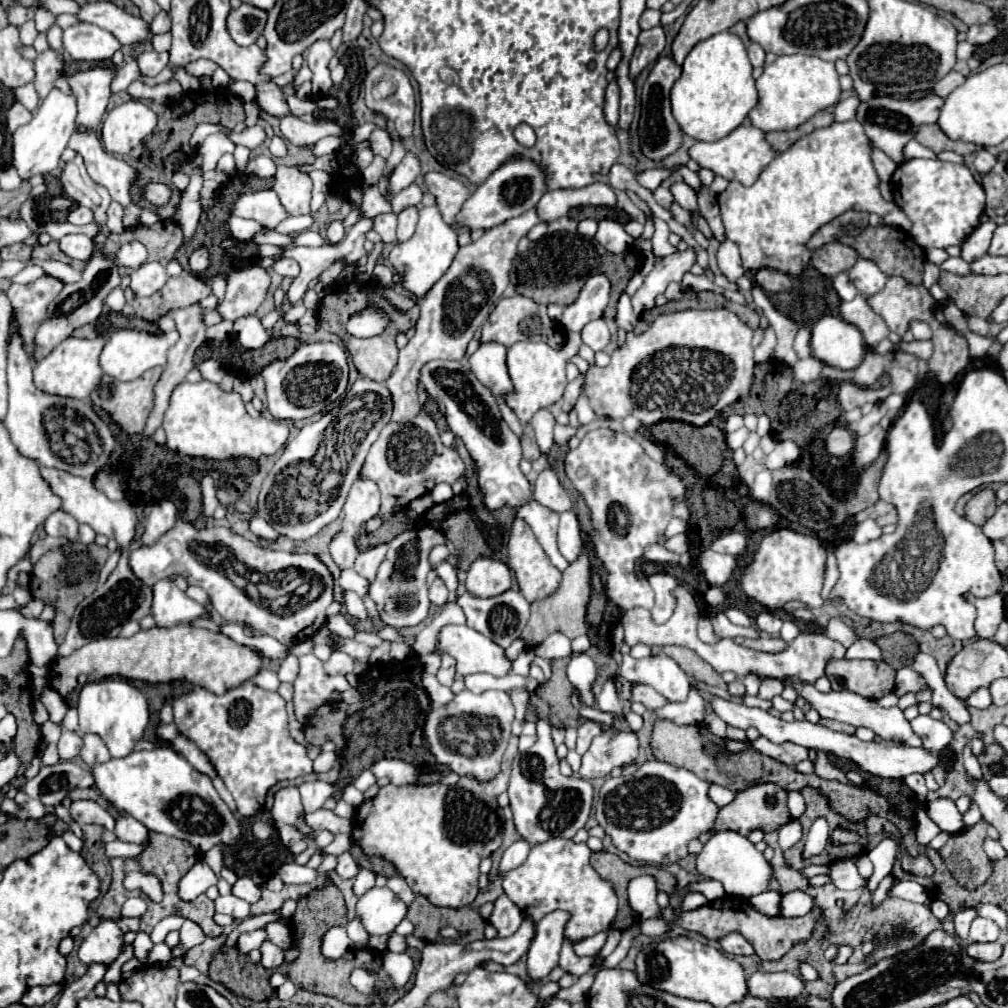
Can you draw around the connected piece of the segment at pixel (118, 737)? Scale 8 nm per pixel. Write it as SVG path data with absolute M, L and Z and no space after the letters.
M105 679L87 683L79 695L79 731L99 735L109 747L111 757L127 757L135 743L143 737L149 723L149 707L143 693L125 679Z

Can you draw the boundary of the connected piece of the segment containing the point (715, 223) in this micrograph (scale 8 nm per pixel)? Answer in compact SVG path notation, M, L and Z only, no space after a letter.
M701 185L699 195L697 195L697 205L699 205L699 213L701 217L709 223L715 239L723 239L725 231L723 231L723 223L721 223L721 215L719 215L719 205L717 199L709 193L709 189L705 185Z

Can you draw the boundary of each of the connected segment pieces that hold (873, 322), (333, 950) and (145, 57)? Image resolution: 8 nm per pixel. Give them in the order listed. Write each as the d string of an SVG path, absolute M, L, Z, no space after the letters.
M857 295L849 303L843 301L839 305L839 315L843 317L843 321L851 321L851 325L855 325L863 333L863 339L869 347L875 347L889 335L885 321L867 305L867 299L863 295Z
M331 927L331 929L325 933L323 941L321 941L321 951L323 951L323 955L325 955L327 959L339 959L339 957L343 957L351 947L353 947L353 943L351 943L351 939L347 937L345 927Z
M143 51L143 53L137 57L137 63L139 63L141 73L145 73L145 75L157 75L157 73L161 73L161 69L169 63L169 53L167 53L167 51L163 51L163 53Z

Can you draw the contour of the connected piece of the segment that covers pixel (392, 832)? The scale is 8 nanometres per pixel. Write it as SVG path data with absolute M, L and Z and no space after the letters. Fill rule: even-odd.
M511 737L509 747L501 761L501 771L495 775L495 779L491 779L489 783L483 783L483 785L479 781L475 781L475 777L461 777L455 789L441 785L441 783L427 785L427 787L417 787L417 785L403 785L403 787L385 785L381 787L377 797L365 801L357 809L357 817L353 823L355 843L361 845L361 849L367 857L377 855L377 857L391 861L395 865L395 869L399 871L399 875L411 885L411 889L419 895L425 895L433 905L451 907L451 909L471 905L479 893L479 885L477 885L479 863L485 855L489 857L497 847L501 847L501 841L503 841L505 819L503 819L503 811L499 813L497 795L507 789L511 761L515 755L517 755L517 737ZM449 803L451 803L451 839L447 837L447 831L445 831L445 817L447 817Z

